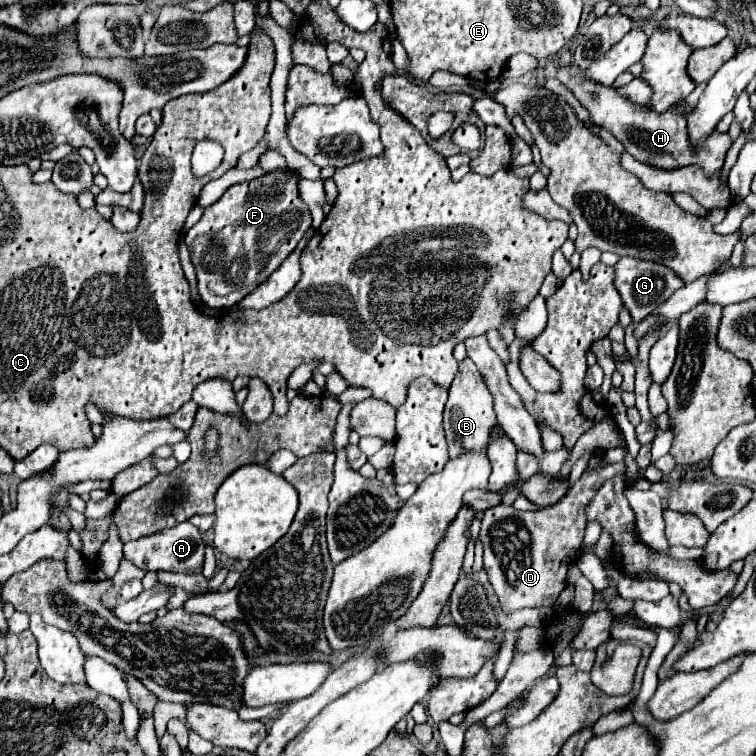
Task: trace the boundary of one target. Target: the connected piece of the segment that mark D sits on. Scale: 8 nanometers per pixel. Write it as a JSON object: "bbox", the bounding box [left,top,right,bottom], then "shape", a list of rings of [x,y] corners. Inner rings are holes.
{"bbox":[480,464,628,614],"shape":[[[608,464],[594,474],[582,474],[582,478],[552,506],[540,508],[536,512],[522,512],[514,506],[498,504],[484,512],[480,540],[484,544],[484,570],[488,580],[500,600],[500,608],[512,614],[524,606],[552,606],[560,592],[566,588],[566,574],[572,564],[576,564],[582,538],[586,530],[586,518],[582,506],[590,502],[596,490],[616,476],[628,480],[626,464]]]}

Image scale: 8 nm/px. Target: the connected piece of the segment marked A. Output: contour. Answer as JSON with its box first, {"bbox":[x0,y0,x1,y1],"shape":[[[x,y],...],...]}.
{"bbox":[124,522,204,572],"shape":[[[182,522],[178,526],[166,528],[162,532],[130,540],[124,544],[124,556],[130,558],[138,568],[144,572],[156,572],[156,570],[170,570],[170,572],[202,572],[202,562],[204,562],[204,540],[202,534],[196,526],[190,522]]]}

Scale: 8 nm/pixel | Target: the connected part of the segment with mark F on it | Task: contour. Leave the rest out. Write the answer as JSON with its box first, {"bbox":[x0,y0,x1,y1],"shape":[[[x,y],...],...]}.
{"bbox":[184,168,312,308],"shape":[[[276,168],[264,174],[262,178],[234,184],[222,194],[218,202],[208,206],[200,222],[196,222],[194,228],[186,232],[184,242],[190,250],[190,256],[192,256],[192,244],[194,244],[194,268],[198,276],[198,292],[204,304],[208,304],[210,308],[228,308],[240,302],[250,290],[262,284],[296,248],[304,232],[312,226],[310,210],[298,192],[298,180],[302,178],[298,176],[296,170]]]}

